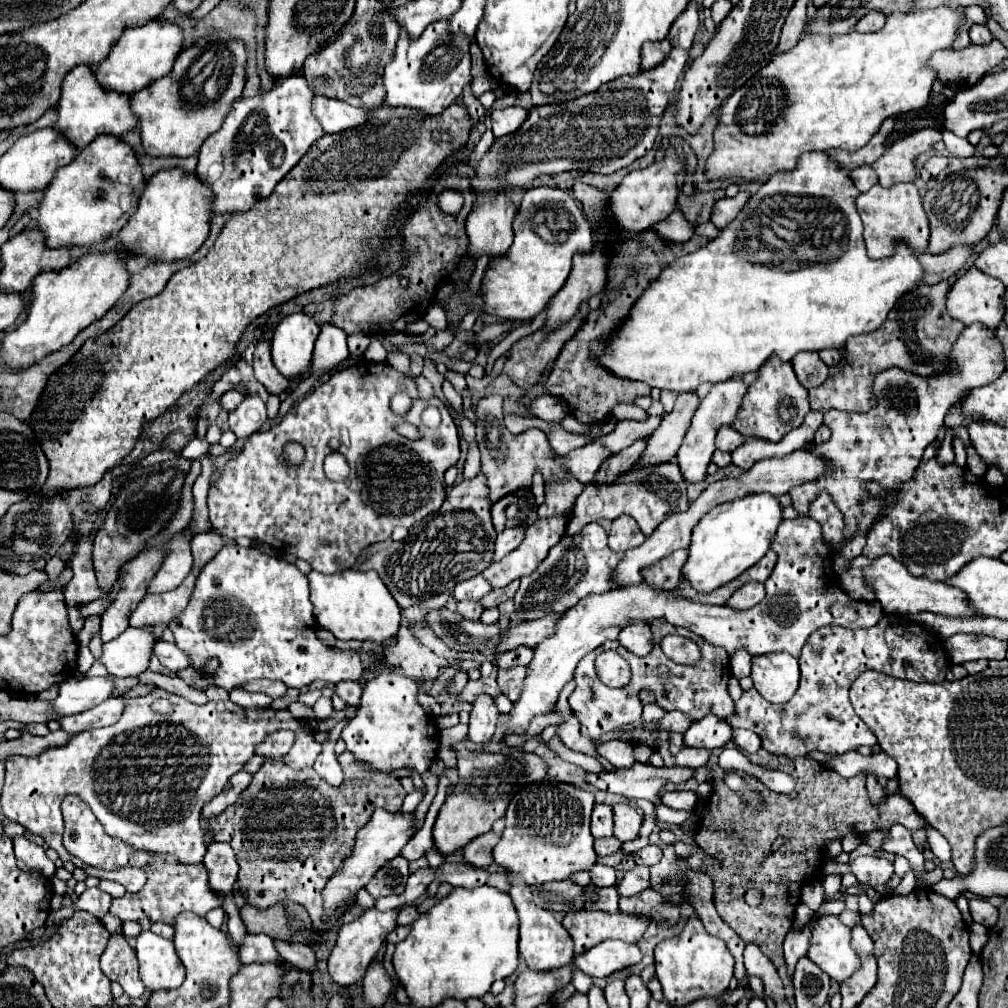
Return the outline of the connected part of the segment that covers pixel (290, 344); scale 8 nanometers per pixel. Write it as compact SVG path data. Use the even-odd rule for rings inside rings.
M304 313L288 315L276 327L272 339L272 361L286 379L294 379L312 369L312 353L318 335L320 327Z

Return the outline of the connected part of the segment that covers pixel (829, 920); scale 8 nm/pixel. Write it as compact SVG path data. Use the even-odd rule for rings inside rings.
M834 915L820 917L816 925L810 927L810 949L806 957L838 983L846 981L860 965L850 945L850 927Z

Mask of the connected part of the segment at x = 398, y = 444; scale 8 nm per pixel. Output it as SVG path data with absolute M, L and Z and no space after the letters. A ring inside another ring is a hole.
M368 363L364 367L352 365L348 369L334 371L326 383L322 383L310 395L298 401L278 425L274 425L268 431L252 433L244 449L224 465L220 479L216 479L208 491L208 509L214 531L228 539L258 539L276 549L282 549L284 553L308 561L312 569L320 573L336 573L350 569L356 563L362 549L366 549L372 543L390 539L392 529L396 525L412 527L416 521L422 521L426 515L434 513L434 509L440 509L442 501L446 499L444 473L460 459L458 431L444 403L442 423L438 425L438 429L426 429L422 425L420 415L428 405L430 401L424 401L418 395L414 379L396 371L392 365ZM398 391L404 391L412 399L412 407L404 417L394 415L390 409L390 399ZM402 421L414 423L422 431L424 439L408 441L400 437L394 431L394 425ZM440 437L444 441L442 447L434 447L434 439ZM288 443L300 443L304 447L306 455L300 465L288 465L284 461L282 451ZM332 451L342 453L350 463L350 475L340 483L330 481L322 469L324 457Z

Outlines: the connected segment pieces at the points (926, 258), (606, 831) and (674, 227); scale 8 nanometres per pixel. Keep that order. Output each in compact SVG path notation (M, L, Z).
M958 245L942 255L930 255L930 253L920 255L918 261L922 263L922 269L924 269L922 281L924 283L938 283L938 281L944 281L944 279L960 273L960 269L964 267L970 253L972 253L972 247Z
M594 805L592 811L592 835L612 837L612 807L610 805Z
M674 211L666 221L660 221L652 227L652 231L656 235L660 235L662 239L672 239L676 243L684 243L694 235L694 227L686 223L684 215L680 211Z

